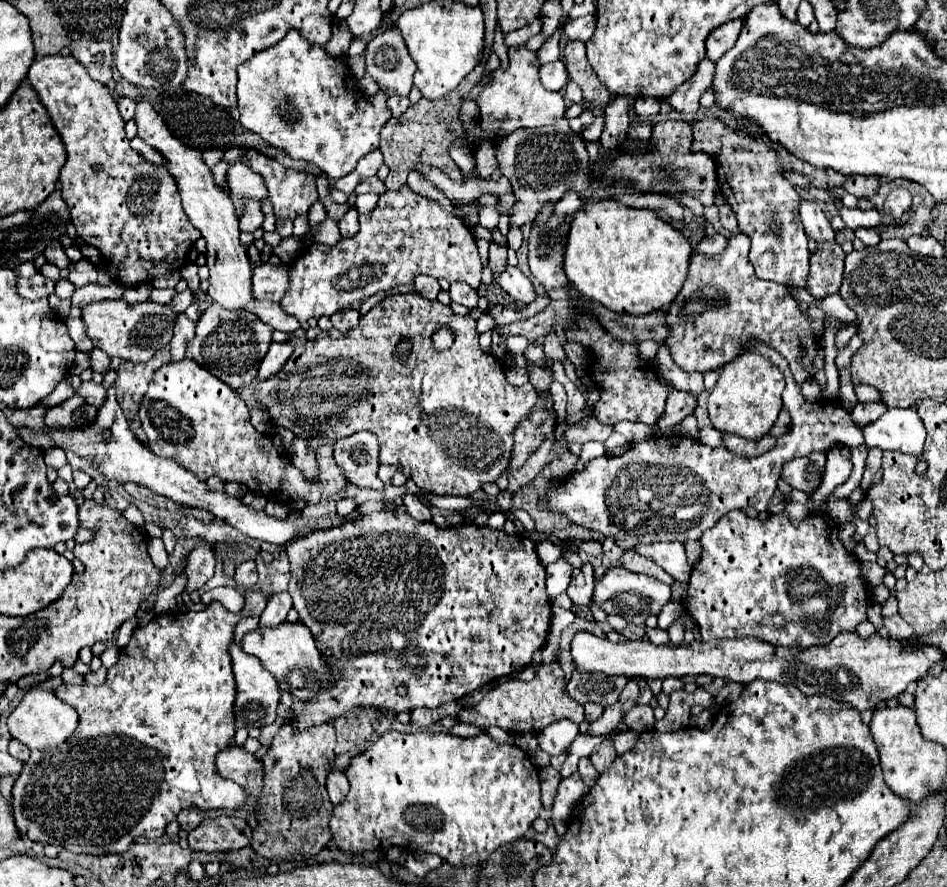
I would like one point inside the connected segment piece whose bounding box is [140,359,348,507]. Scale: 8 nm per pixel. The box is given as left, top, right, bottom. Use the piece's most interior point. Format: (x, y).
(191, 417)

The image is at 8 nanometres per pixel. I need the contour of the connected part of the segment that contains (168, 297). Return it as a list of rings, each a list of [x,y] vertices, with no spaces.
[[[152,289],[150,301],[154,301],[154,303],[162,303],[162,305],[168,305],[174,297],[176,297],[176,289]]]

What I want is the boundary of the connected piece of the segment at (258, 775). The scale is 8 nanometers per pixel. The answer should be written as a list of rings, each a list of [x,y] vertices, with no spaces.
[[[230,745],[224,751],[220,751],[220,755],[216,755],[216,767],[224,779],[232,779],[248,791],[246,803],[233,811],[234,816],[244,820],[249,815],[255,816],[255,810],[251,808],[249,812],[248,805],[260,799],[260,791],[264,789],[262,787],[264,785],[262,759],[248,753],[240,745]]]

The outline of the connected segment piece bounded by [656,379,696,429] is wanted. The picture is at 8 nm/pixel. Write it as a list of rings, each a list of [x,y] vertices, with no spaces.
[[[660,379],[660,383],[664,383],[668,387],[668,399],[666,399],[666,413],[664,417],[658,421],[658,429],[666,429],[670,425],[680,423],[686,415],[692,415],[696,409],[696,399],[690,391],[680,391],[676,387],[672,387],[672,383],[668,383],[668,379]]]

